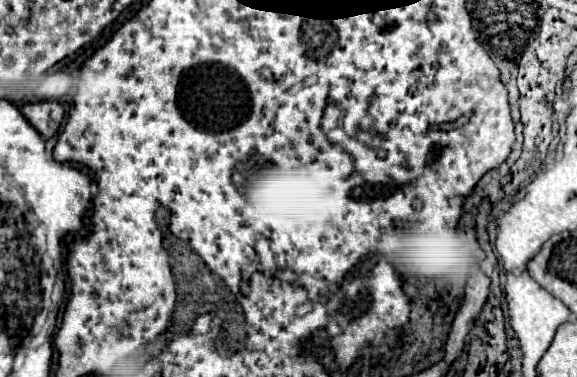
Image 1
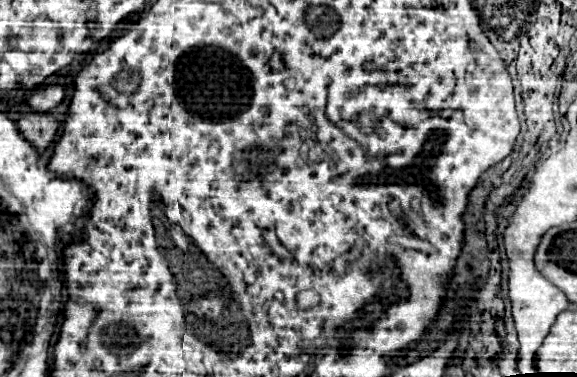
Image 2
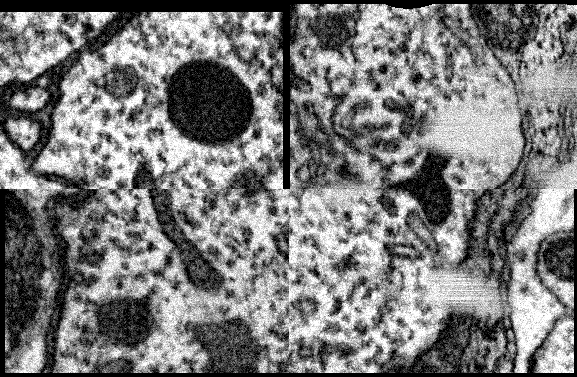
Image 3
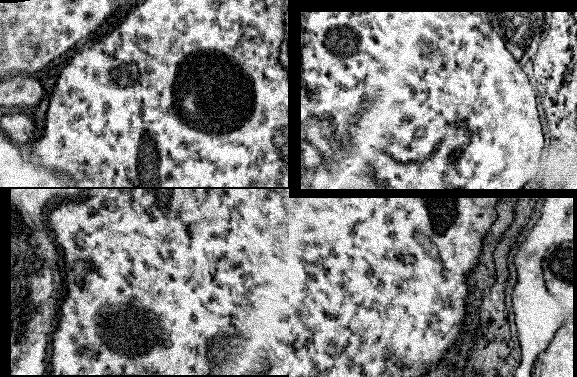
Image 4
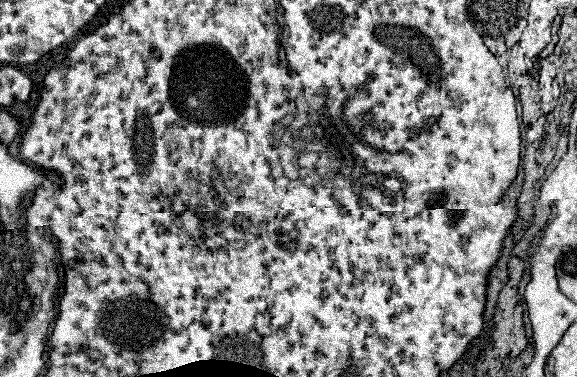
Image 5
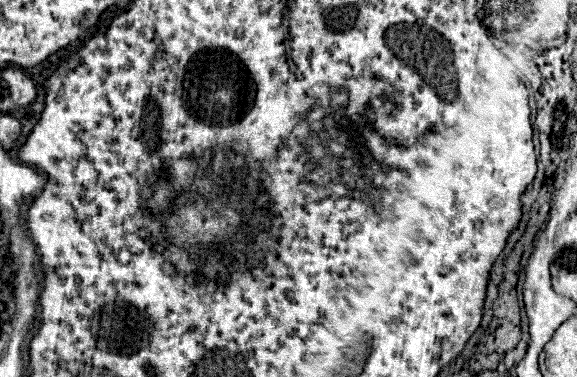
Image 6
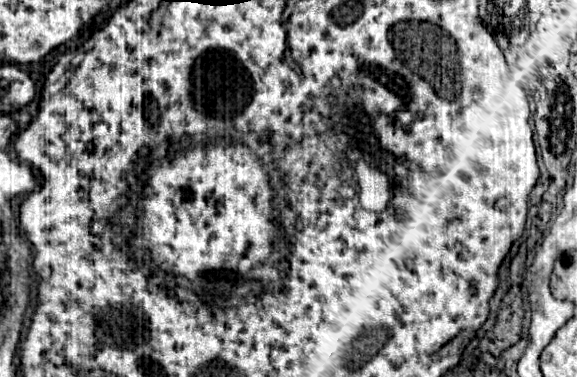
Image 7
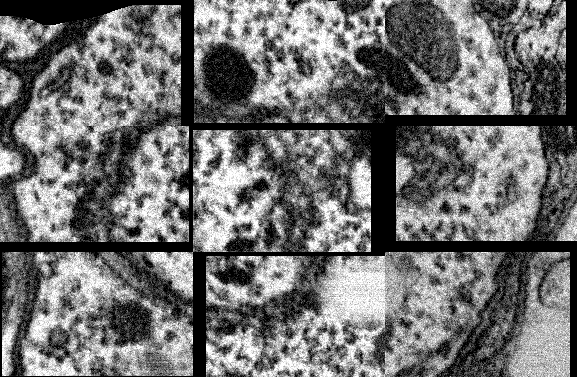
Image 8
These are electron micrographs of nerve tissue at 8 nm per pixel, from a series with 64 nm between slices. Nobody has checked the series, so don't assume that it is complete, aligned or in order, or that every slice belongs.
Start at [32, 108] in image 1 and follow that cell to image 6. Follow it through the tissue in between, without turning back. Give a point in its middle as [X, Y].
[7, 129]

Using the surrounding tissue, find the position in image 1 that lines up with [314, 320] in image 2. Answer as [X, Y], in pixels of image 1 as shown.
[315, 331]

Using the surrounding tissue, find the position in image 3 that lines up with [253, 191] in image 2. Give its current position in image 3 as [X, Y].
[259, 197]

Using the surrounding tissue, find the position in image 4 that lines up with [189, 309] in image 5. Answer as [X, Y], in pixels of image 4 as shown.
[187, 315]

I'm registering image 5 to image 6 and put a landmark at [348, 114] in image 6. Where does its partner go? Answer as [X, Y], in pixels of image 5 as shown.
[341, 110]

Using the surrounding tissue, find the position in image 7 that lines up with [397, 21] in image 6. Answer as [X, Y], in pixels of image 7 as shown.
[397, 20]

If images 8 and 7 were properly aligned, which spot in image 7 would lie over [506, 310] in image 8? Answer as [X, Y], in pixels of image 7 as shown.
[516, 307]

